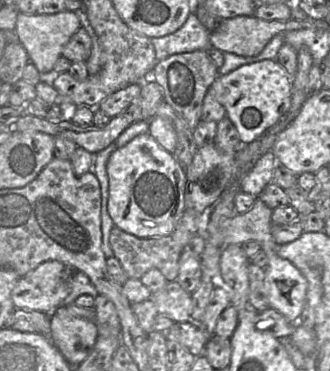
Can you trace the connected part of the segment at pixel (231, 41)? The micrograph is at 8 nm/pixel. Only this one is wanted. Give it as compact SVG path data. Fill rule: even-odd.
M235 16L219 20L210 34L213 48L223 53L257 56L277 34L314 26L309 20L267 21L255 16Z

